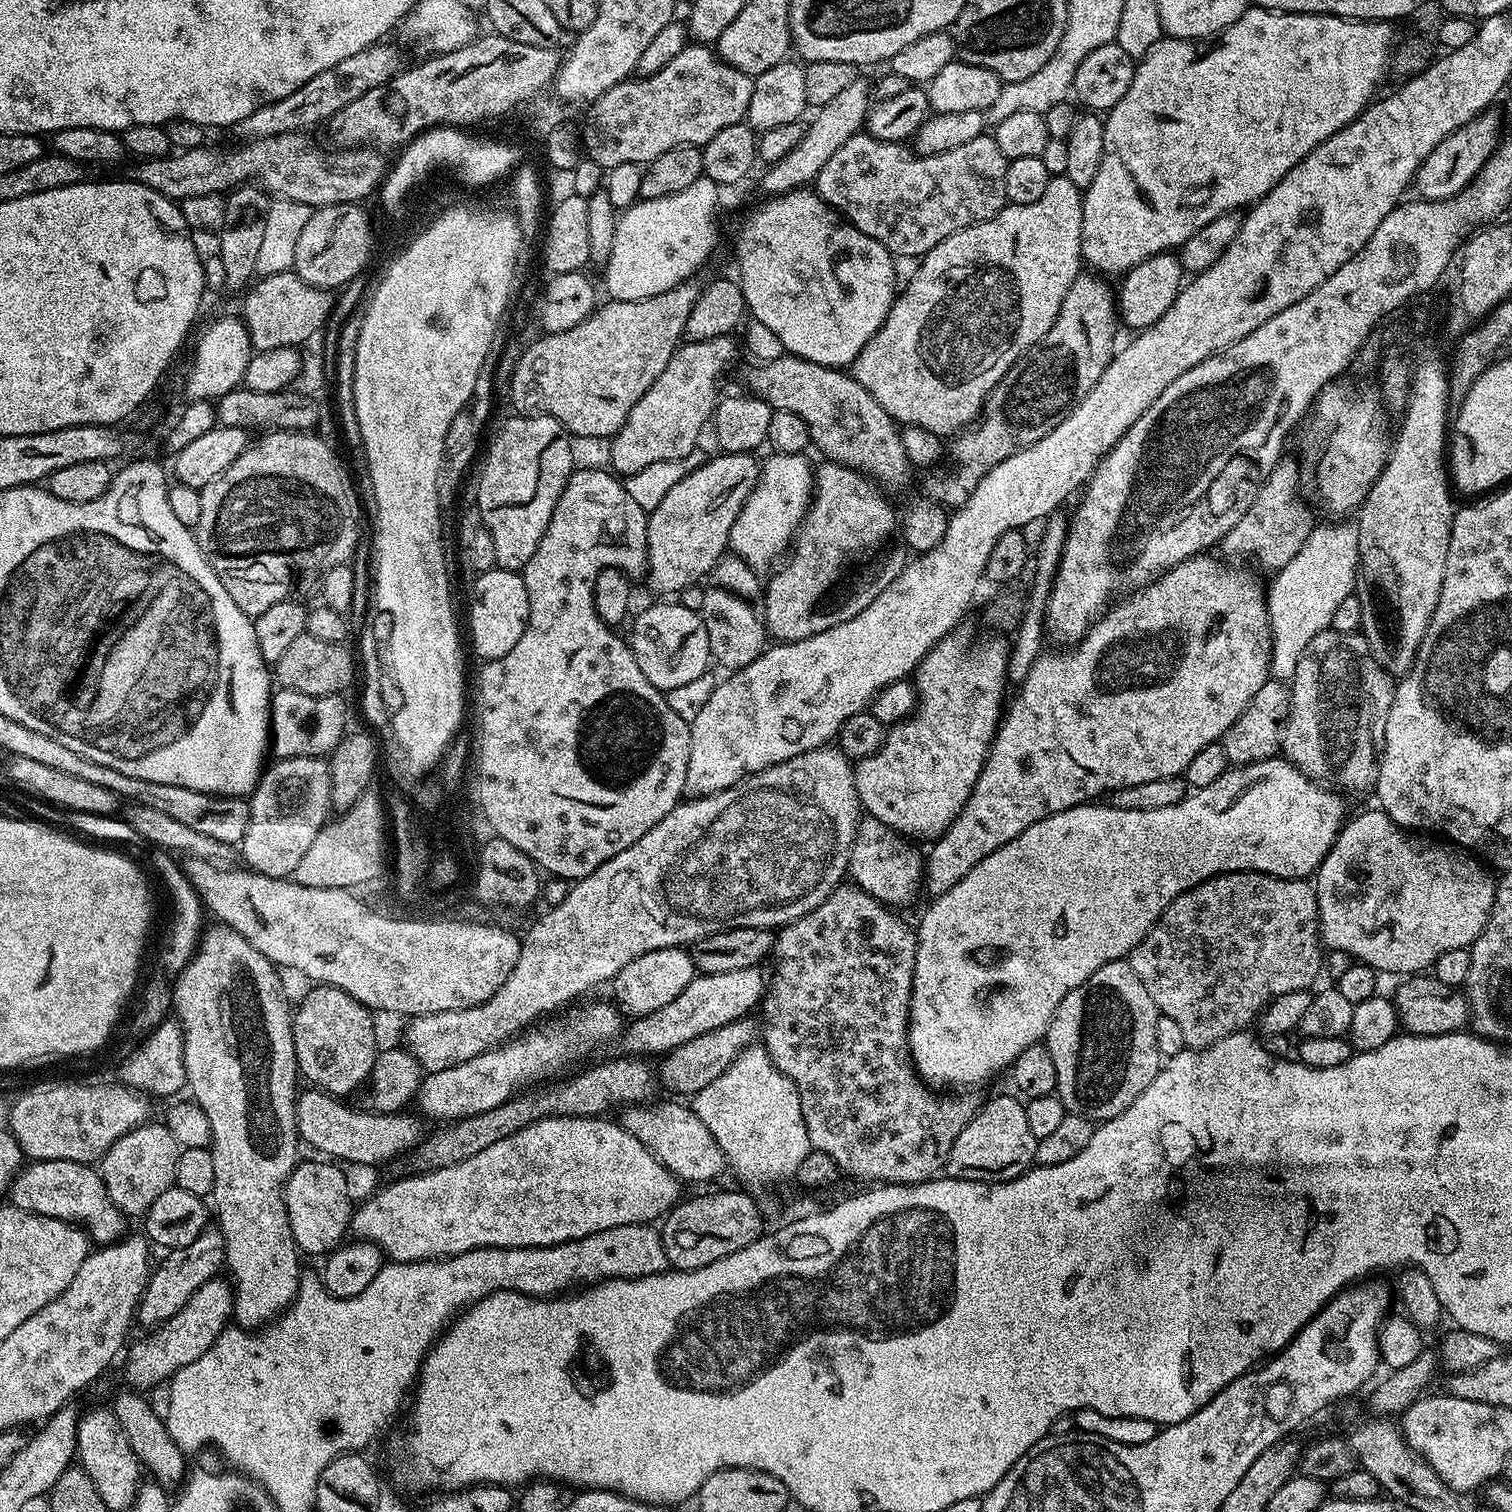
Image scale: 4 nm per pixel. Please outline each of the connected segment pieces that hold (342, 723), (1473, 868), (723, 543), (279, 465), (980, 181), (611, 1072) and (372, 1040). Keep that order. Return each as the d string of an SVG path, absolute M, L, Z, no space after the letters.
M277 687L270 705L270 752L273 757L327 757L346 735L348 712L339 695L311 696L298 690Z
M1375 811L1364 812L1361 816L1354 817L1353 820L1351 817L1345 823L1336 836L1336 841L1332 843L1332 849L1326 854L1326 858L1314 873L1314 881L1316 880L1314 895L1320 911L1318 931L1323 947L1334 951L1344 950L1359 963L1367 964L1372 960L1372 956L1376 956L1376 948L1412 948L1412 944L1456 944L1456 936L1472 936L1477 940L1482 934L1486 922L1492 917L1492 907L1496 901L1497 881L1494 876L1492 880L1491 874L1493 875L1493 873L1479 859L1465 854L1459 847L1449 846L1439 839L1429 838L1424 834L1413 834L1409 829L1401 828L1399 824L1395 824L1384 811Z
M730 452L716 454L713 460L705 459L693 472L686 474L686 478L670 486L662 502L658 502L656 509L648 513L646 581L648 580L654 591L678 594L683 588L699 585L716 567L716 563L729 547L730 530L760 476L762 464L759 459L756 461L756 458L747 452Z
M312 430L265 431L257 444L249 443L230 470L200 489L202 518L194 529L196 541L226 586L226 594L247 616L255 618L262 610L270 610L274 602L289 599L300 584L319 585L329 568L349 563L355 553L362 527L361 521L356 521L358 492L335 450L316 434Z
M857 134L840 147L822 166L814 181L814 191L841 217L847 219L858 230L870 238L882 242L893 257L913 256L919 258L938 246L942 238L950 238L958 230L971 224L986 222L994 218L1008 204L1006 198L1006 170L1008 160L998 150L998 142L985 134L958 146L955 150L946 150L940 154L921 156L914 154L911 147L891 140L879 140L867 134Z
M619 1058L610 1060L606 1064L596 1064L561 1084L554 1084L551 1088L544 1088L530 1096L517 1094L502 1106L494 1110L486 1110L482 1114L474 1114L470 1118L440 1126L437 1132L423 1137L420 1143L412 1149L410 1156L413 1169L433 1172L446 1166L454 1166L466 1158L474 1158L474 1154L482 1154L486 1146L494 1146L494 1142L502 1142L502 1138L510 1138L518 1130L530 1126L539 1120L551 1116L599 1116L603 1117L611 1108L617 1110L625 1106L635 1106L651 1101L652 1091L658 1088L658 1080L654 1075L647 1059Z
M312 986L304 996L300 1009L295 1009L292 1018L292 1037L296 1051L296 1066L301 1077L309 1080L313 1089L326 1092L337 1098L348 1098L351 1092L369 1083L372 1067L378 1055L376 1028L372 1025L373 1013L359 1004L350 994L331 986Z

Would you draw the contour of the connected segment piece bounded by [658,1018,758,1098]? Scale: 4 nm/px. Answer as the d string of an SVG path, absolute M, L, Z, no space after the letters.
M752 1018L735 1020L726 1026L718 1026L710 1034L702 1034L698 1038L690 1038L682 1046L678 1046L673 1052L667 1053L658 1064L658 1080L672 1092L681 1092L684 1098L691 1098L696 1093L706 1090L714 1078L718 1078L736 1060L736 1055L749 1044L753 1043L758 1036L758 1024Z

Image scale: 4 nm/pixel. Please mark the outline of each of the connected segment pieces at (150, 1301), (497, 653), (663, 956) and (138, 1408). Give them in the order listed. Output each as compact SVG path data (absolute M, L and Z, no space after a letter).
M216 1226L204 1228L202 1234L198 1234L198 1238L194 1238L194 1242L190 1242L190 1246L174 1248L165 1251L163 1255L164 1261L161 1264L159 1261L153 1267L144 1293L140 1295L140 1303L136 1310L135 1319L139 1323L141 1320L146 1326L145 1329L148 1330L174 1318L174 1314L178 1314L178 1310L182 1310L182 1306L186 1306L186 1302L190 1302L194 1290L198 1290L198 1286L202 1286L207 1280L217 1279L225 1267L224 1239L219 1227Z
M498 567L479 573L475 579L472 584L472 605L468 608L472 644L481 656L481 661L497 660L514 650L518 638L522 638L528 625L530 602L526 594L526 582L520 572Z
M683 947L659 948L626 962L626 966L618 970L615 980L611 981L610 988L616 991L614 1000L621 1013L625 1017L635 1018L654 1014L654 1010L662 1010L662 1006L674 1002L674 998L678 998L678 994L690 986L697 974L691 951Z
M136 1390L127 1391L118 1393L116 1401L111 1401L110 1407L130 1442L130 1450L134 1450L137 1462L146 1469L147 1475L149 1472L152 1475L149 1477L162 1487L172 1490L183 1485L190 1465L184 1461L187 1460L186 1454L174 1442L165 1417L161 1413L159 1416L152 1409L151 1402L144 1397L147 1395Z

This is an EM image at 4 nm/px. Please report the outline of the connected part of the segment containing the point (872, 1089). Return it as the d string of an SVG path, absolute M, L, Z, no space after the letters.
M844 882L839 888L835 888L828 897L821 902L814 910L810 910L805 916L800 916L793 920L791 924L785 924L775 933L774 943L772 945L771 959L776 960L776 965L772 968L772 976L770 972L770 979L767 981L764 989L764 996L762 999L762 1009L764 1008L764 1024L762 1020L762 1043L764 1049L768 1052L768 1057L772 1060L776 1069L782 1074L786 1074L794 1082L794 1086L800 1095L802 1102L802 1114L806 1122L806 1130L808 1137L812 1143L815 1151L822 1154L828 1154L830 1158L836 1163L836 1167L841 1173L849 1172L852 1176L865 1176L866 1179L872 1180L868 1182L883 1182L884 1184L924 1184L927 1180L937 1179L944 1172L944 1163L948 1161L950 1154L950 1146L954 1146L954 1138L958 1138L958 1134L962 1134L962 1126L966 1126L966 1122L970 1122L970 1118L974 1118L974 1114L980 1108L982 1100L981 1097L971 1096L971 1091L964 1090L961 1096L940 1096L944 1094L937 1094L929 1085L925 1084L919 1076L916 1075L916 1069L912 1063L911 1055L908 1051L908 1003L912 997L912 979L914 978L914 958L916 957L916 933L913 925L908 925L906 921L899 920L895 916L893 909L887 904L882 904L871 896L869 892L862 892L856 887L855 883Z

